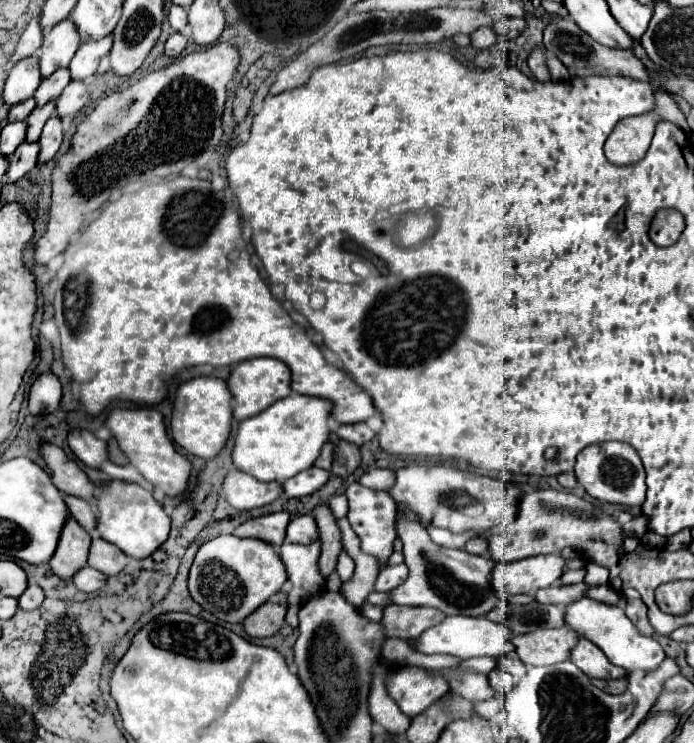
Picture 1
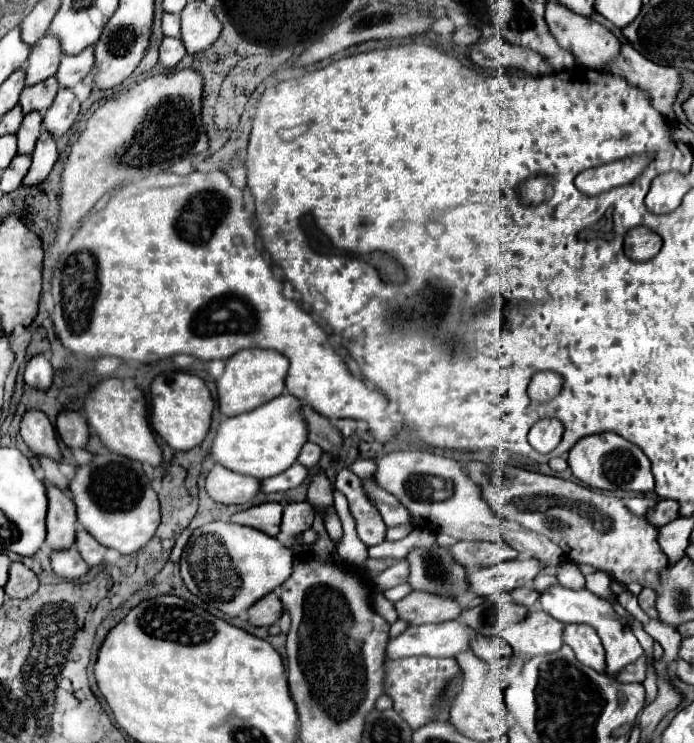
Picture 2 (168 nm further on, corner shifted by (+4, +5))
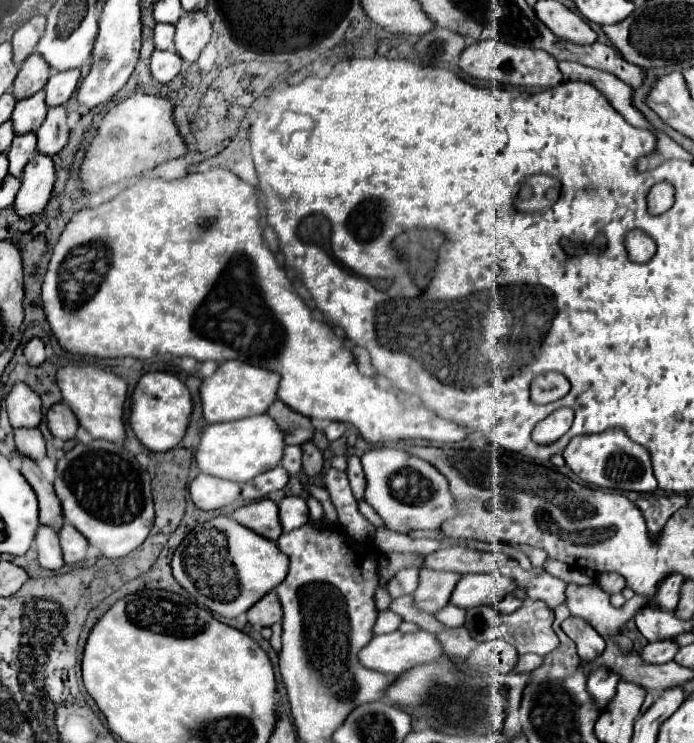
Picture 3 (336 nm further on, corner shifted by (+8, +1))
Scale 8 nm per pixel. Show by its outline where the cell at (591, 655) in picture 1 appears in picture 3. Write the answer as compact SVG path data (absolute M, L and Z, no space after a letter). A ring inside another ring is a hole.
M569 617L563 621L565 635L571 637L577 645L577 653L583 661L595 661L605 651L605 639L589 625L589 621L581 617Z

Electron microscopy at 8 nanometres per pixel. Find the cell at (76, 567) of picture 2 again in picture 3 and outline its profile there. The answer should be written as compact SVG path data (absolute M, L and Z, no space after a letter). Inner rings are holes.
M41 525L37 531L37 537L35 537L35 543L37 543L37 551L39 551L39 563L43 569L59 571L65 565L65 561L61 557L57 533L53 529Z

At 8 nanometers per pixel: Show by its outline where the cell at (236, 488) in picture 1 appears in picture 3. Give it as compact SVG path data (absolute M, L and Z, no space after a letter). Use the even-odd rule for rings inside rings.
M199 473L191 485L189 485L189 493L193 503L199 509L221 509L231 505L233 501L237 501L241 497L241 485L235 481L227 481L227 479L219 479L207 473Z

